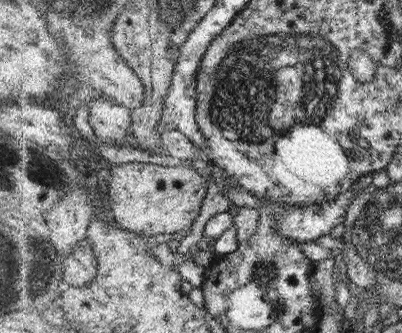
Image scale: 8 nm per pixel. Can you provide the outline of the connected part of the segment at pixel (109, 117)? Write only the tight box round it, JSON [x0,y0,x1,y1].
[88,96,136,145]

